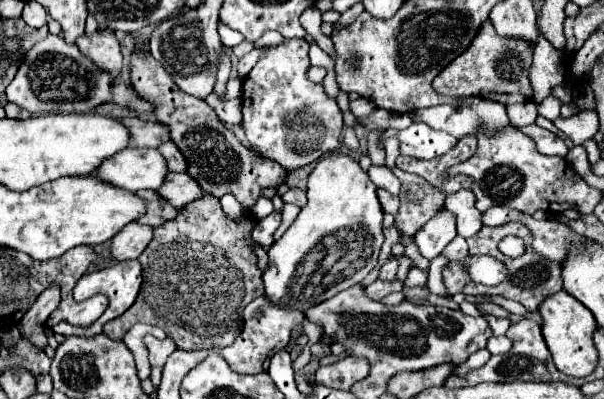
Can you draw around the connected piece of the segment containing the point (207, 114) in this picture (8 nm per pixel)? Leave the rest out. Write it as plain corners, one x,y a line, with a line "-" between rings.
133,51
131,81
133,89
149,99
149,103
153,103
155,119
169,127
171,141
187,159
187,173
199,183
205,193
217,199
221,199
225,193
231,193
239,203
251,209
263,189
275,189
285,181
287,173
279,163
253,155
253,151
249,151
249,147
243,145
237,135
219,121
217,113
205,101
193,95
185,95
171,81
161,63
157,63
149,53
139,55
137,51

